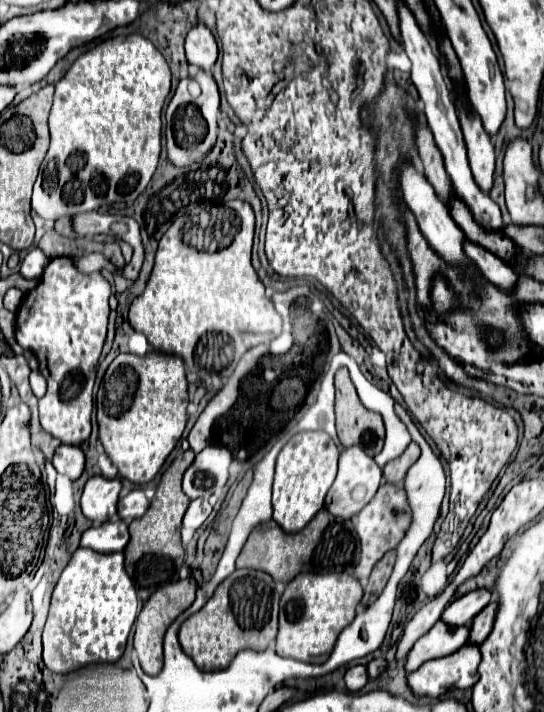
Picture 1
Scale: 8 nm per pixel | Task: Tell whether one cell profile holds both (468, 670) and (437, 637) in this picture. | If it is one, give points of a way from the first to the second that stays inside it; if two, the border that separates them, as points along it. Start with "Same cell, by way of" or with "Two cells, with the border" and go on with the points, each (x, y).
Two cells, with the border (407, 674), (411, 674), (414, 670), (421, 668), (422, 664), (430, 660), (454, 654), (454, 652), (457, 652), (467, 643)

